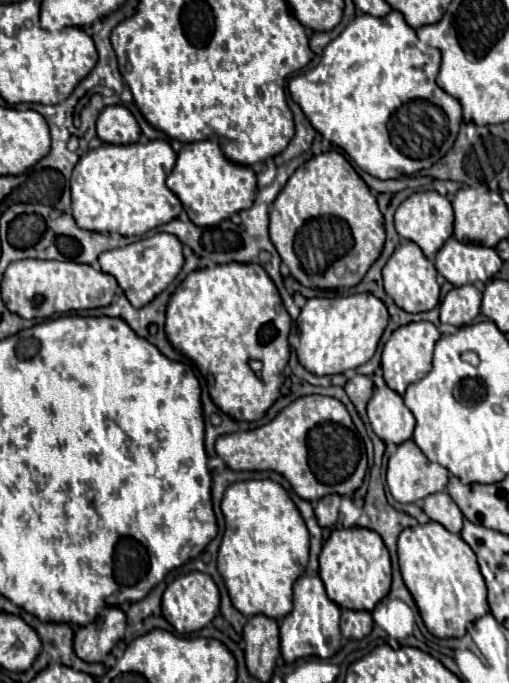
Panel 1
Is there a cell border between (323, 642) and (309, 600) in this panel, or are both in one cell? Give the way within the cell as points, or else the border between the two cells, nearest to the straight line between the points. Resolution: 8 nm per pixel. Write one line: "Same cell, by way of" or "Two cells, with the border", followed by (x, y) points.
Same cell, by way of (315, 626)

